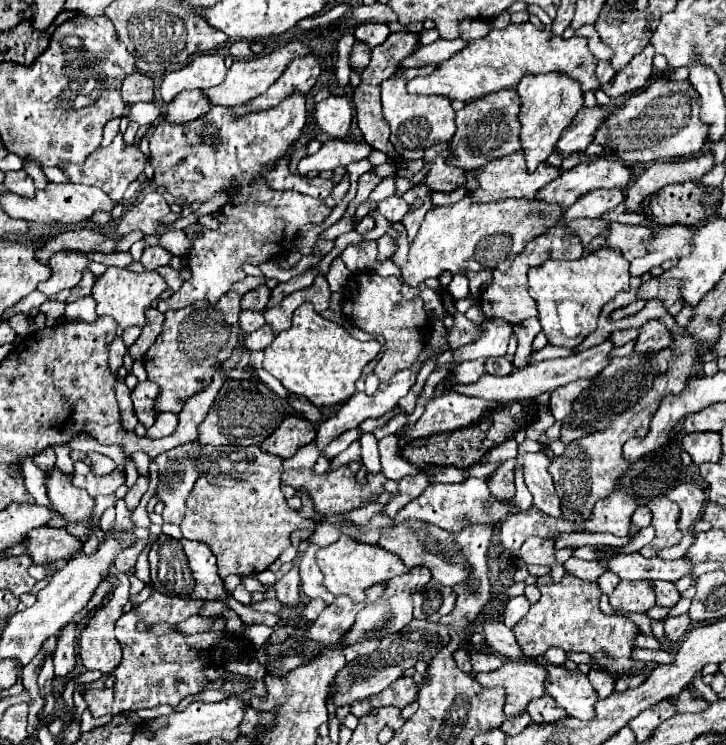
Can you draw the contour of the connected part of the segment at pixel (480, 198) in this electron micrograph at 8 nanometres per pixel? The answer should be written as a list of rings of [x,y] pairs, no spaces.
[[[519,151],[519,153],[513,153],[513,155],[507,155],[503,159],[495,159],[495,161],[487,163],[487,167],[483,167],[477,173],[479,189],[473,193],[473,201],[477,201],[477,203],[495,203],[495,201],[509,199],[509,197],[533,199],[537,195],[537,191],[541,187],[545,187],[547,183],[551,183],[553,179],[557,179],[557,175],[561,175],[561,167],[555,167],[555,165],[549,165],[549,163],[541,163],[533,173],[527,171],[523,151]]]

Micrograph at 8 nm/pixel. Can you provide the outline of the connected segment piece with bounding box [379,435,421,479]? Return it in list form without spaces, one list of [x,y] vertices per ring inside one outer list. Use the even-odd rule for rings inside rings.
[[[389,435],[389,437],[385,437],[385,439],[379,441],[381,465],[383,465],[383,473],[385,473],[385,477],[387,477],[387,479],[401,479],[401,477],[405,477],[405,475],[415,475],[415,473],[419,473],[421,469],[417,471],[415,465],[411,465],[407,459],[403,459],[403,457],[399,455],[399,445],[397,445],[397,439],[395,439],[395,437],[397,437],[397,435]]]

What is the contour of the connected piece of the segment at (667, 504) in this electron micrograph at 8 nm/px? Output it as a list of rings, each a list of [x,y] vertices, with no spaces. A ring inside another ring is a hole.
[[[659,497],[659,499],[651,499],[647,503],[649,511],[653,513],[653,527],[655,527],[655,539],[645,545],[639,553],[643,557],[655,557],[661,549],[677,545],[683,537],[683,533],[677,527],[677,519],[679,519],[679,505],[669,501],[667,497]]]

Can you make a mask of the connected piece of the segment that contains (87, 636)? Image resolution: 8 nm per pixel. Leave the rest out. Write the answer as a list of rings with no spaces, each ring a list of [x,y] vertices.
[[[116,572],[119,577],[119,585],[117,589],[91,613],[91,617],[87,619],[87,623],[81,627],[81,637],[79,637],[79,655],[81,655],[81,663],[87,669],[99,669],[103,673],[111,673],[115,665],[119,665],[121,661],[121,647],[119,641],[113,635],[115,629],[115,621],[121,617],[123,613],[123,605],[129,601],[129,577],[123,573]]]

